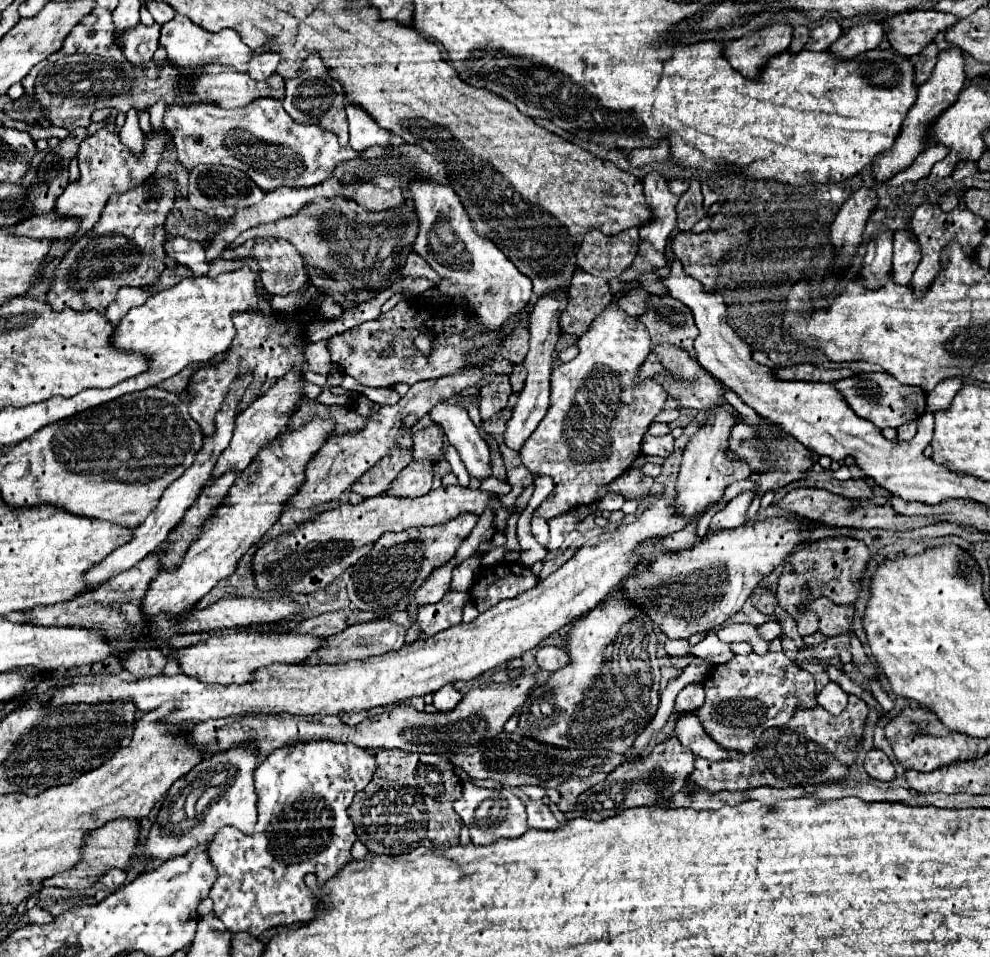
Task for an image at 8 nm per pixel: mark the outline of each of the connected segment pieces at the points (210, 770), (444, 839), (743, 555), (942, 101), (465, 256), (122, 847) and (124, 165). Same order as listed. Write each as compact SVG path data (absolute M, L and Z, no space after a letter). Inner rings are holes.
M241 745L225 753L205 757L185 777L177 779L167 791L157 813L157 821L143 843L143 853L149 861L145 871L157 867L159 863L185 855L191 847L211 843L215 833L223 827L235 827L249 835L257 821L257 799L253 787L255 767L257 753L253 745Z
M379 749L375 753L377 771L369 785L355 793L353 803L349 805L349 817L355 823L357 837L371 853L381 855L403 855L415 847L437 847L437 845L455 845L459 839L459 815L453 809L453 801L459 799L463 783L453 771L453 763L445 755L425 755L425 753L407 753L401 749Z
M793 515L745 523L737 529L715 533L679 555L659 555L647 571L629 577L623 583L623 591L629 599L639 601L669 639L689 639L695 633L707 633L711 627L719 627L727 617L735 615L757 583L805 539L805 527Z
M951 47L951 49L945 49L945 51L939 51L939 57L937 57L937 65L931 73L931 77L927 79L927 83L921 85L919 89L919 95L917 95L917 101L915 105L911 107L905 123L903 123L903 129L899 133L899 139L895 141L895 147L889 151L889 153L883 153L875 159L873 163L873 175L877 181L885 181L889 177L893 177L895 173L907 169L915 157L925 149L925 131L927 131L927 123L931 123L941 111L945 111L951 103L955 103L959 91L963 89L965 85L965 59L963 59L963 53L961 49L957 47Z
M413 179L409 183L409 193L419 215L415 249L441 275L441 291L449 297L467 297L467 303L473 305L475 315L479 317L479 333L497 331L509 315L519 313L531 301L531 281L517 271L495 243L475 235L459 197L449 185L435 183L433 179ZM457 229L461 231L455 233Z
M115 819L109 821L107 825L91 831L81 847L81 861L71 867L69 871L57 873L55 877L49 877L43 881L43 887L67 887L67 889L85 889L91 887L103 871L109 871L111 867L127 869L129 859L137 853L137 833L139 833L139 823L133 819Z
M99 129L97 133L83 139L81 145L79 145L79 151L77 151L81 175L79 175L77 181L73 181L65 187L63 195L57 199L55 209L53 209L59 217L77 219L79 221L79 231L71 239L53 241L51 251L47 253L47 261L53 261L57 255L65 255L67 249L71 249L73 243L77 243L91 227L95 227L95 223L99 221L99 215L101 215L101 211L103 211L103 207L105 207L105 203L109 201L111 195L131 191L135 187L139 187L141 183L145 183L155 173L155 167L161 159L163 149L165 149L165 139L161 135L153 135L153 137L147 139L147 155L143 155L143 159L131 157L127 147L123 147L123 143L119 143L119 135L115 131Z

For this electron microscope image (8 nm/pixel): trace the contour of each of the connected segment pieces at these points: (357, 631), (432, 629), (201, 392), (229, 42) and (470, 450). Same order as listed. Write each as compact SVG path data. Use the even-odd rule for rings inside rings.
M379 619L379 621L371 621L371 623L359 623L359 625L349 625L345 631L327 637L327 641L323 643L323 647L315 649L305 663L307 665L321 665L321 663L347 663L353 659L367 659L373 655L383 655L389 651L397 651L405 645L405 627L403 625L395 625L387 619Z
M449 591L439 603L423 605L417 611L417 621L425 635L435 635L451 625L457 625L461 621L463 605L469 601L469 593L457 593Z
M233 313L233 325L237 329L237 335L233 337L231 347L225 351L225 359L219 363L201 363L201 367L191 375L189 387L189 415L199 423L201 433L205 437L211 437L215 433L215 415L221 409L221 403L229 395L231 383L239 379L241 375L249 373L253 375L253 381L243 393L243 399L239 401L239 411L245 411L257 397L259 389L269 379L281 379L289 371L301 373L303 369L303 339L301 333L295 333L287 329L281 321L265 321L261 313Z
M179 13L169 23L161 25L159 47L165 49L167 63L171 63L179 71L179 75L181 75L179 81L185 85L189 85L191 79L195 79L197 73L201 69L207 69L211 63L219 63L223 67L231 67L235 71L245 73L249 67L249 59L263 53L263 49L257 49L257 51L249 49L233 29L221 29L219 33L211 33L211 31L191 23L191 19L183 17Z
M443 399L431 407L429 415L435 423L443 427L449 443L459 451L469 475L479 479L489 477L489 447L469 419L467 409L459 403L449 403L447 399Z

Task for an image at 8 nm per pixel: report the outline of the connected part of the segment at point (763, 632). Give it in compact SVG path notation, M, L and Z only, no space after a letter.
M769 621L769 623L761 623L761 625L757 625L757 633L759 633L759 637L765 639L765 641L771 641L771 639L783 635L779 621Z

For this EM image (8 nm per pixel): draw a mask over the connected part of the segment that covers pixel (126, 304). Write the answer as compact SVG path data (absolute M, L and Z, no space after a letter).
M123 287L123 289L119 289L117 299L105 311L107 319L111 319L113 325L119 323L119 319L123 315L127 315L129 309L133 309L135 305L141 305L149 295L151 295L151 291L147 287Z

